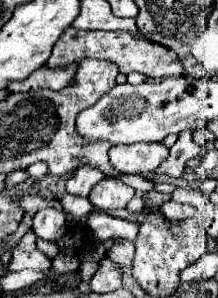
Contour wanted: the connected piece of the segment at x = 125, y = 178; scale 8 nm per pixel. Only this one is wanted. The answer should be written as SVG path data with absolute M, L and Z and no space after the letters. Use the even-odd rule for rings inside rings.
M121 175L119 180L130 185L136 191L148 192L154 188L154 182L139 175Z

